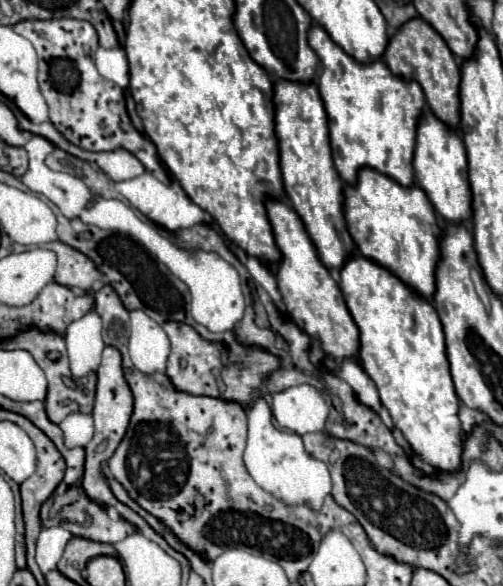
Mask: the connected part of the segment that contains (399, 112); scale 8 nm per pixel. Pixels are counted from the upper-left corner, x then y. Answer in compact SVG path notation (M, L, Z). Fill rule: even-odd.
M314 25L308 31L308 41L322 65L318 91L328 115L334 167L338 169L342 181L354 183L362 167L372 167L404 187L412 185L416 127L426 103L422 87L394 75L382 59L360 63L346 55L346 51L338 47L320 25Z

